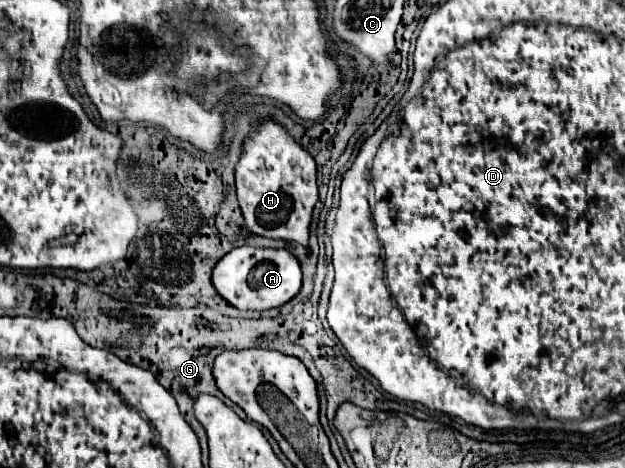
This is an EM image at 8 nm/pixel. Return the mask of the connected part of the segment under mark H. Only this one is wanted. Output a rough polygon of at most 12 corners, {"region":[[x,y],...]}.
{"region":[[257,125],[235,169],[247,231],[307,245],[313,157]]}

